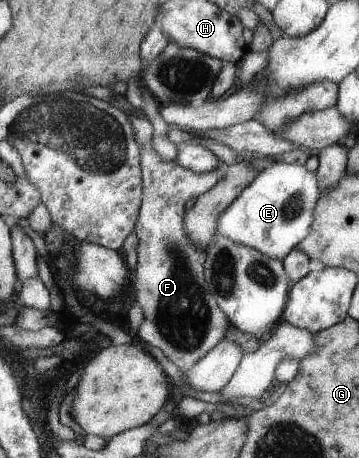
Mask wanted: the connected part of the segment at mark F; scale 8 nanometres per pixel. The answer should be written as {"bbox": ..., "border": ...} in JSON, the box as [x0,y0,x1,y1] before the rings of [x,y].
{"bbox":[129,114,230,371],"border":[[[133,114],[129,118],[133,120],[138,146],[141,146],[141,173],[144,175],[144,204],[140,208],[134,229],[139,238],[137,267],[133,272],[131,286],[133,301],[142,308],[145,316],[144,322],[139,327],[138,336],[144,343],[160,348],[170,362],[176,364],[181,371],[186,371],[226,337],[230,330],[230,322],[218,306],[216,296],[205,278],[207,252],[193,243],[193,239],[189,237],[189,231],[185,229],[184,204],[192,196],[200,197],[201,194],[216,186],[222,178],[226,178],[230,166],[220,162],[214,170],[198,173],[178,164],[176,159],[162,160],[151,145],[152,123],[146,116]]]}

